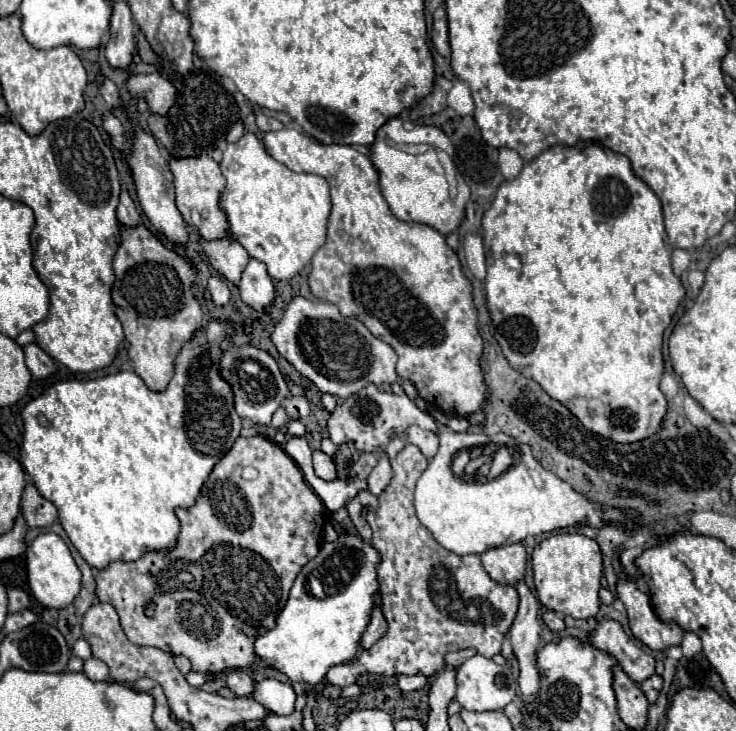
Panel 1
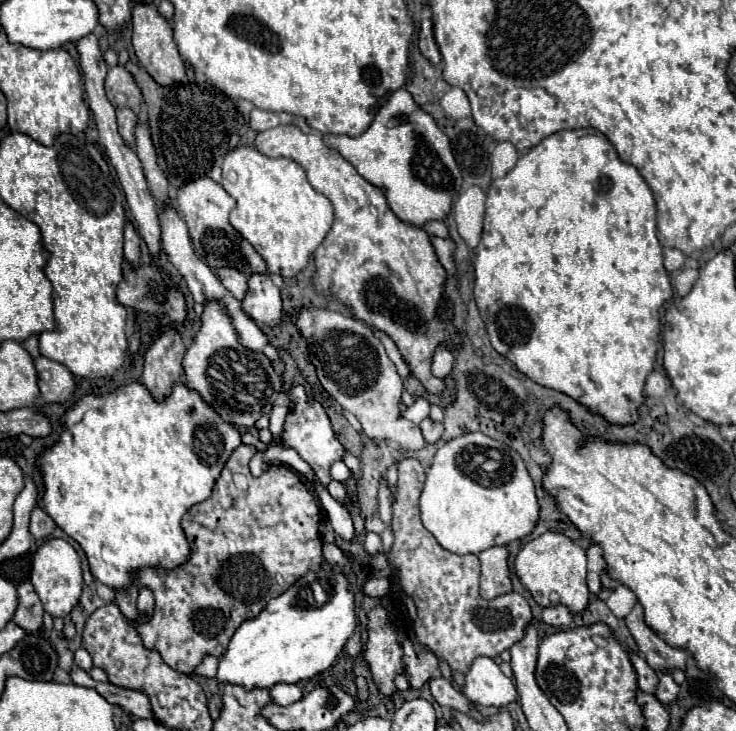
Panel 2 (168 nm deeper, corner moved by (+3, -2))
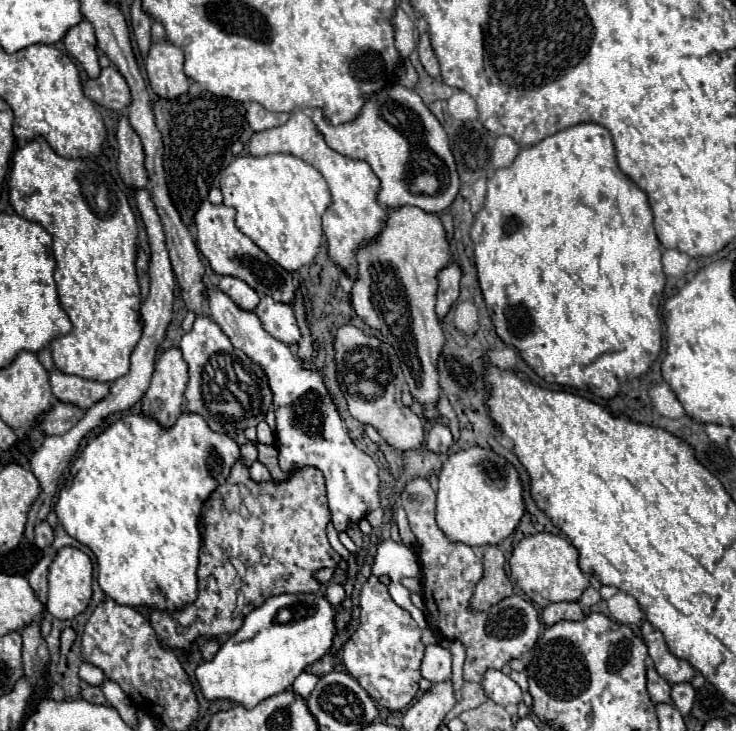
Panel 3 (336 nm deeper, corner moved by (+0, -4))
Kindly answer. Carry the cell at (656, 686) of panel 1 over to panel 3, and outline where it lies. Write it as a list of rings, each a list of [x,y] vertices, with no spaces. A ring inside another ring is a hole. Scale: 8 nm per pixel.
[[[676,683],[676,685],[672,685],[672,703],[678,707],[678,711],[682,715],[690,713],[690,707],[694,703],[694,695],[696,695],[696,691],[692,689],[690,683]]]

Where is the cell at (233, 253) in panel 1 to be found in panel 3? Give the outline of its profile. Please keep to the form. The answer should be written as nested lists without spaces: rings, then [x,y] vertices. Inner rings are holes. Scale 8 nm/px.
[[[222,277],[220,283],[218,283],[218,287],[224,293],[228,293],[230,299],[236,305],[240,305],[242,309],[246,309],[246,311],[252,311],[254,305],[258,305],[258,301],[260,301],[258,293],[248,283],[244,283],[242,279],[236,279],[236,277]]]

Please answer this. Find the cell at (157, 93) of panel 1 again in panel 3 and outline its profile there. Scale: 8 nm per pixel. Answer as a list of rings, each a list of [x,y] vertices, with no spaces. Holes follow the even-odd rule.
[[[106,67],[102,69],[100,77],[96,81],[86,81],[84,83],[84,93],[90,101],[102,105],[104,109],[116,111],[116,113],[126,113],[130,105],[130,89],[124,77],[116,67]]]

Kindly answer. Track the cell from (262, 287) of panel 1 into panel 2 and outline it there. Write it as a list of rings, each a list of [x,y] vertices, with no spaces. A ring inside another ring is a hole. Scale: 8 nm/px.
[[[251,275],[243,309],[263,327],[277,327],[283,315],[281,293],[269,275]]]

